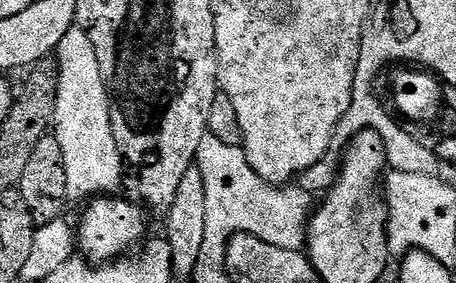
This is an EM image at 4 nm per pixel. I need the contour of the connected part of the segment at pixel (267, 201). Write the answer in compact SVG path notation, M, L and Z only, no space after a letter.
M208 133L199 141L194 166L199 169L203 180L204 227L201 252L205 249L222 249L227 253L227 244L235 234L247 234L249 237L274 245L279 250L289 252L302 252L306 248L309 218L311 218L317 205L317 197L312 190L299 183L281 186L251 175L247 159L230 153L229 148L223 144L221 137L215 133Z

